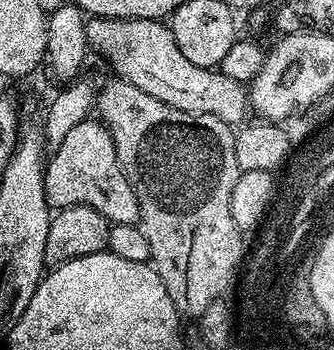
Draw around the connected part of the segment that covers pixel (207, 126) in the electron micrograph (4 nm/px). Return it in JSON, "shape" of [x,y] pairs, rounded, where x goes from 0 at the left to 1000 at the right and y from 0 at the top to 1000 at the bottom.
{"shape":[[[332,223],[332,231],[311,251],[293,254],[290,331],[305,351],[320,357],[326,383],[338,394],[338,417],[350,429],[350,463],[362,463],[362,486],[374,497],[374,509],[410,554],[410,577],[416,580],[413,643],[425,651],[434,680],[446,680],[449,751],[458,757],[464,780],[482,794],[482,806],[494,806],[494,829],[506,829],[506,851],[524,866],[530,889],[551,906],[593,909],[623,883],[626,863],[683,843],[677,834],[689,829],[692,809],[698,814],[707,809],[722,777],[722,757],[734,743],[734,714],[728,726],[734,674],[698,634],[698,611],[686,603],[686,566],[698,566],[698,531],[710,531],[710,509],[719,494],[710,474],[710,440],[698,429],[704,377],[695,357],[662,349],[626,326],[566,326],[554,314],[530,314],[518,303],[434,269],[434,257],[410,257],[410,246],[398,246],[386,231],[353,223]]]}

